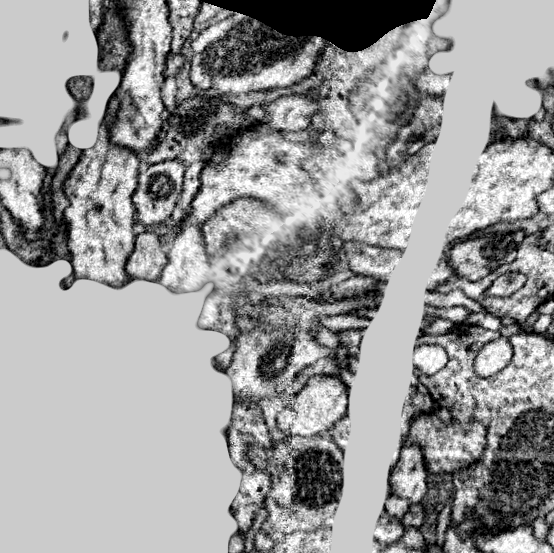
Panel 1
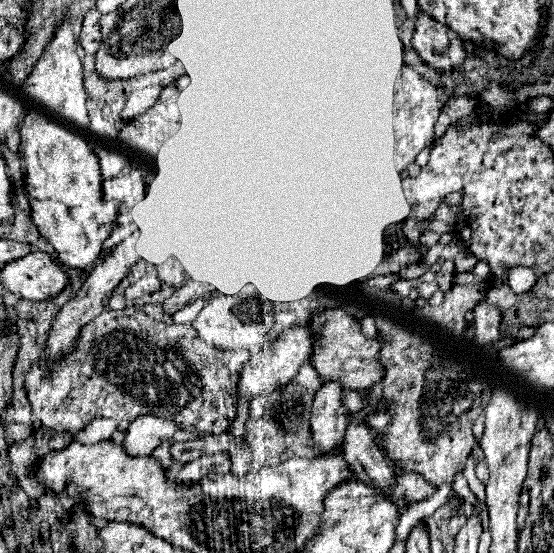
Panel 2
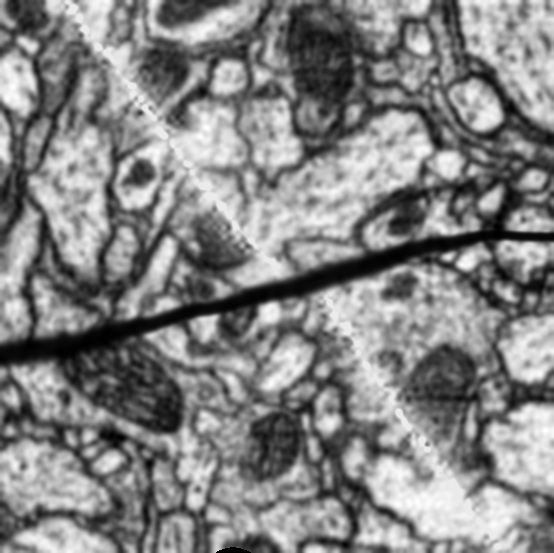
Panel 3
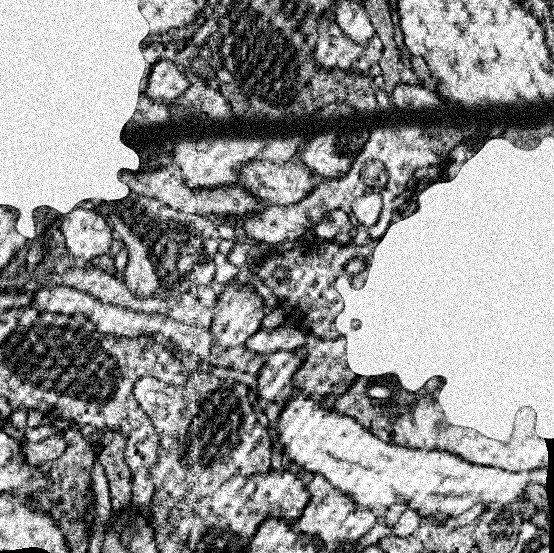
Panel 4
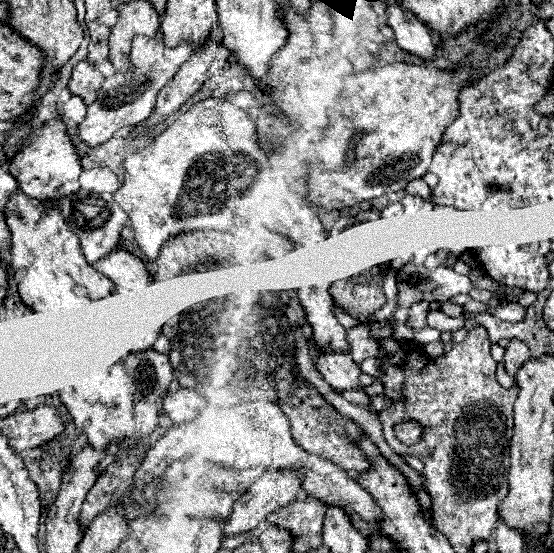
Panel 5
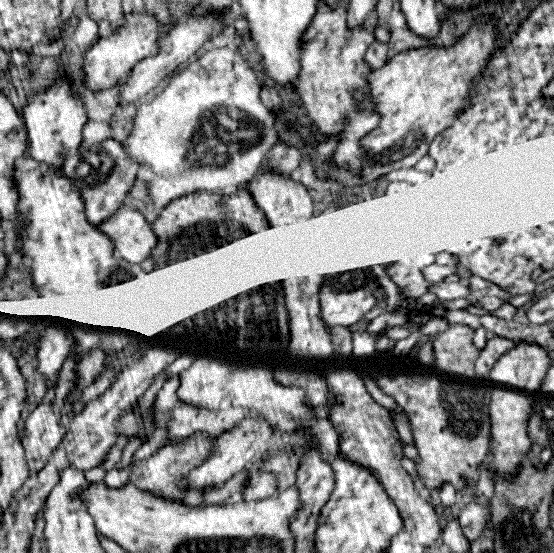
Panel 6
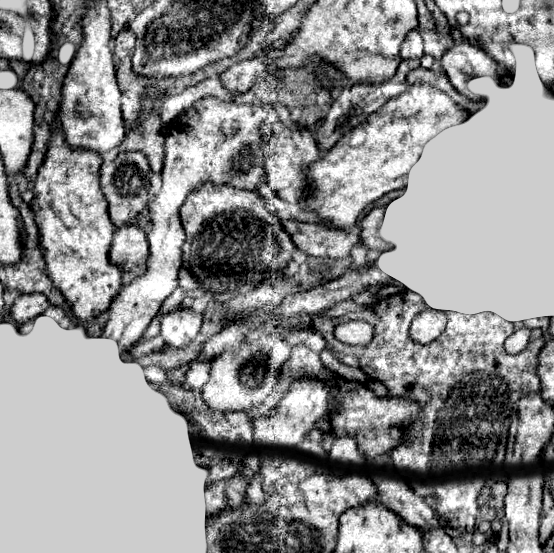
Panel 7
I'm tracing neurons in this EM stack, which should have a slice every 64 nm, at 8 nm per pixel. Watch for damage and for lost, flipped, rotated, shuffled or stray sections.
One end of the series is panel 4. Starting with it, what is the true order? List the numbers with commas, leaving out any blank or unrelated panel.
4, 3, 1, 7, 2, 5, 6

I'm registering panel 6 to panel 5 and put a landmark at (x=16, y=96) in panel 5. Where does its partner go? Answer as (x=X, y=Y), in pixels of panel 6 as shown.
(x=28, y=17)

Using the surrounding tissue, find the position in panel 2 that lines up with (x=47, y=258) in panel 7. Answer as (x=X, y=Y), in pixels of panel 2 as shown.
(x=30, y=207)

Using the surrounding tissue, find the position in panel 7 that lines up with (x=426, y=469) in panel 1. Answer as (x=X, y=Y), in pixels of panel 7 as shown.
(x=365, y=451)

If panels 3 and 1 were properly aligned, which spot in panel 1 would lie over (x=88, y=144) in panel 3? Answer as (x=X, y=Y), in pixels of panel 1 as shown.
(x=114, y=158)

